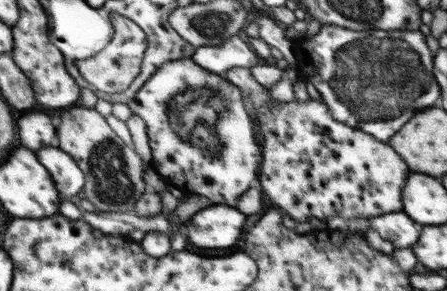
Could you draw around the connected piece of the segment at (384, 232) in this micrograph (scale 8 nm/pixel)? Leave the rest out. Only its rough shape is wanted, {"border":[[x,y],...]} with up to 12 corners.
{"border":[[400,211],[373,217],[369,229],[396,249],[414,246],[419,225]]}

